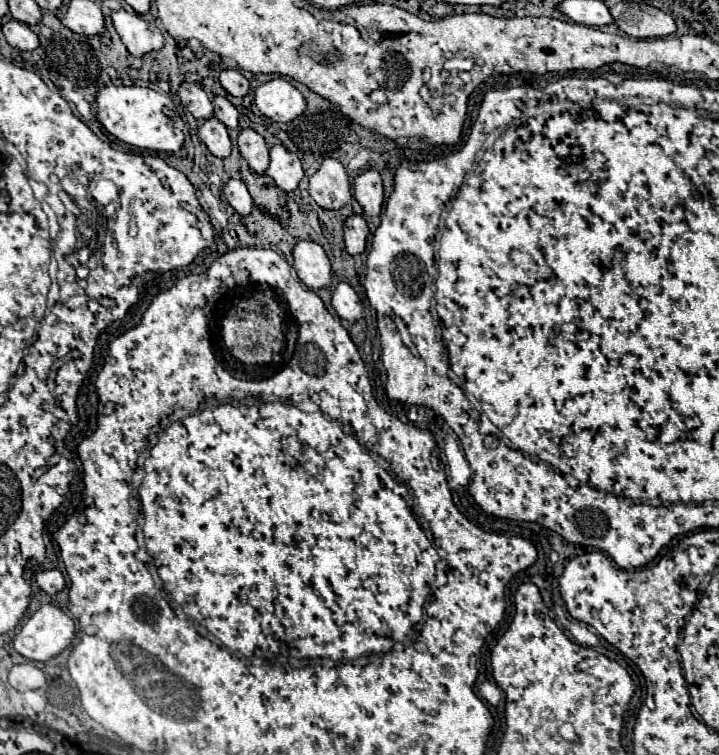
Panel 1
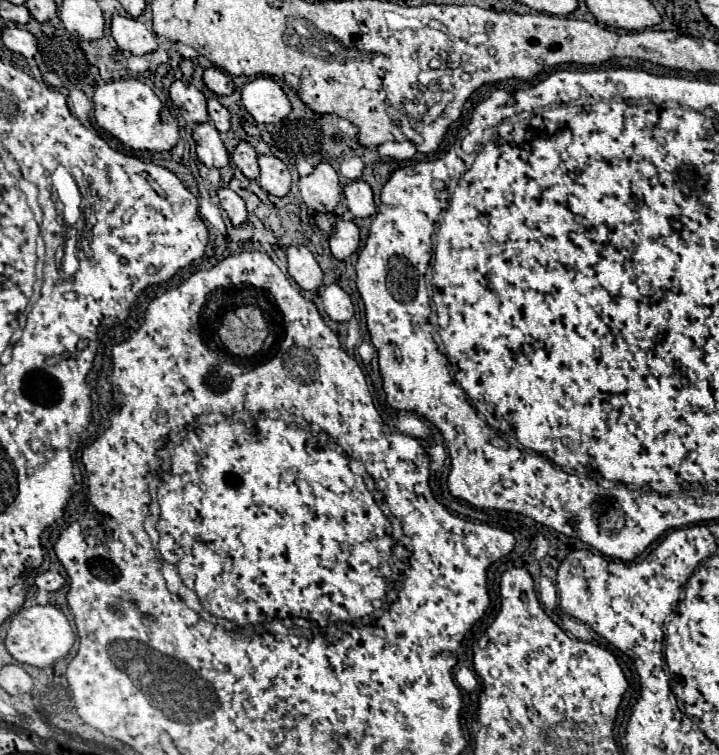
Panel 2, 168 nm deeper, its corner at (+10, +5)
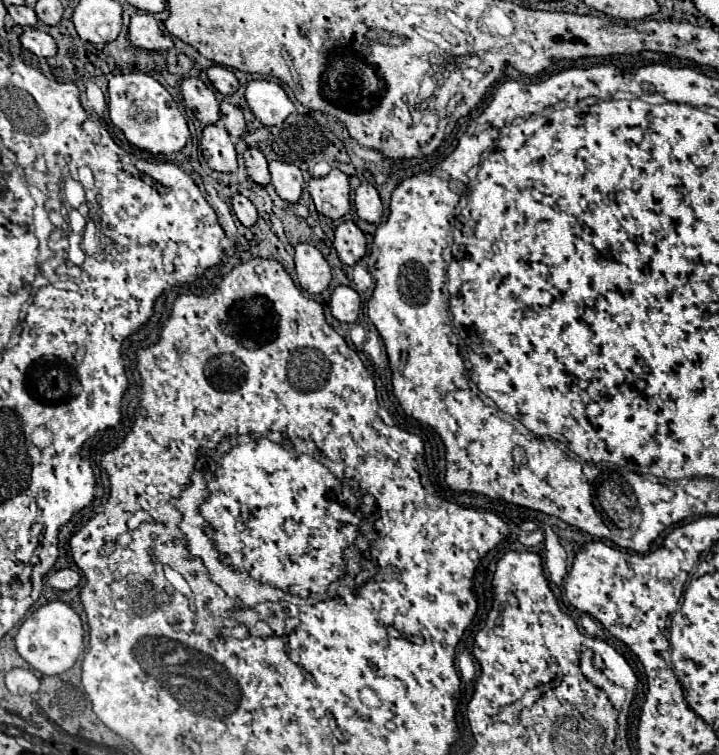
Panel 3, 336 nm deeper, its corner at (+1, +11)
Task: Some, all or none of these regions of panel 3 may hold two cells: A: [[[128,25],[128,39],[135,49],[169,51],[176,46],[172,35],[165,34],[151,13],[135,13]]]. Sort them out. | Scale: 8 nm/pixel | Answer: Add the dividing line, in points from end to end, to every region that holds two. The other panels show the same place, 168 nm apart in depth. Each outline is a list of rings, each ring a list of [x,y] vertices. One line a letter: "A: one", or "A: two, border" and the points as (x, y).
A: one

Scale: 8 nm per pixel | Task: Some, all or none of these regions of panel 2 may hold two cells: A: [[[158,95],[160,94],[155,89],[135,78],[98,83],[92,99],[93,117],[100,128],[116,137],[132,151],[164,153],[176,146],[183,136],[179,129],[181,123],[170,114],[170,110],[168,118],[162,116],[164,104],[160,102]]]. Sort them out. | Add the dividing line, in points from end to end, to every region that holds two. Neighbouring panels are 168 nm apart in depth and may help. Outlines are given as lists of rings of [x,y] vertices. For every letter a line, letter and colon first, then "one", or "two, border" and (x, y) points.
A: one

